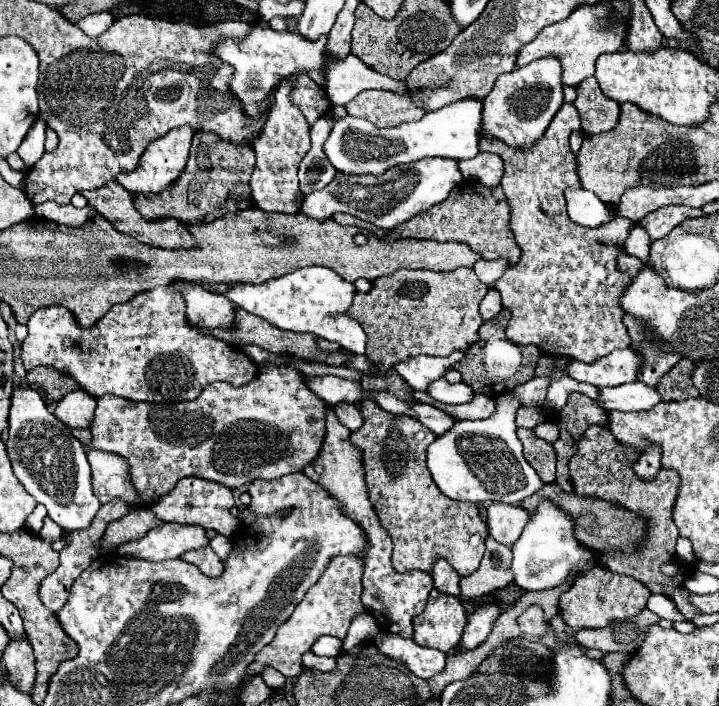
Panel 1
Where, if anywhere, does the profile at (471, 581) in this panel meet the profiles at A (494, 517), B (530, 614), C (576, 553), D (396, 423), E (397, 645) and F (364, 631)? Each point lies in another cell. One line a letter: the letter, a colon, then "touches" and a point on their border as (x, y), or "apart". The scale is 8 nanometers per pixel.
A: touches (499, 541)
B: apart
C: touches (511, 563)
D: touches (480, 561)
E: apart
F: apart

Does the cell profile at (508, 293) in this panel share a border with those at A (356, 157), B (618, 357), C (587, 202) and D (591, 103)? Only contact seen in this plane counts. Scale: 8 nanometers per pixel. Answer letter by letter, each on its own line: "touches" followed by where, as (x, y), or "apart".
A: touches (477, 142)
B: touches (600, 357)
C: touches (572, 219)
D: touches (579, 115)

